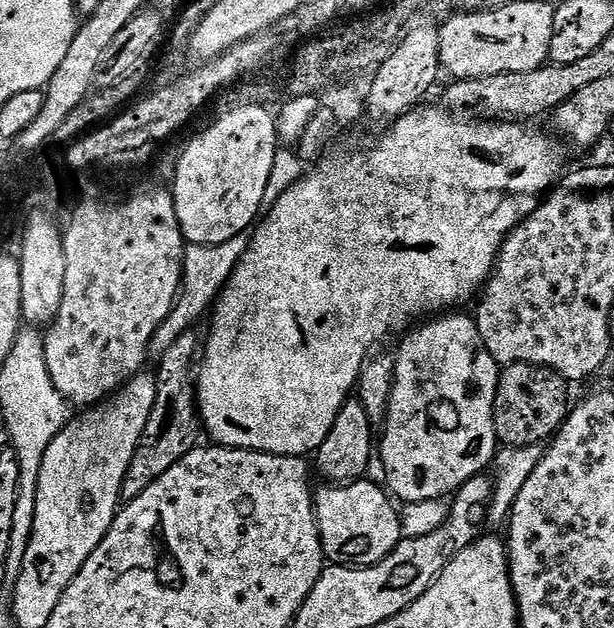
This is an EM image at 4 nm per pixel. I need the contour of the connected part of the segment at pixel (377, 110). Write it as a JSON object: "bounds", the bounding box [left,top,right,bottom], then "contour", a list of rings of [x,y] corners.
{"bounds":[366,28,441,127],"contour":[[[425,28],[409,30],[397,51],[385,63],[381,63],[381,71],[377,71],[377,79],[373,79],[373,87],[367,96],[366,120],[375,125],[390,127],[398,117],[403,117],[413,109],[420,108],[423,96],[431,89],[431,84],[441,74],[439,63],[439,29]]]}

